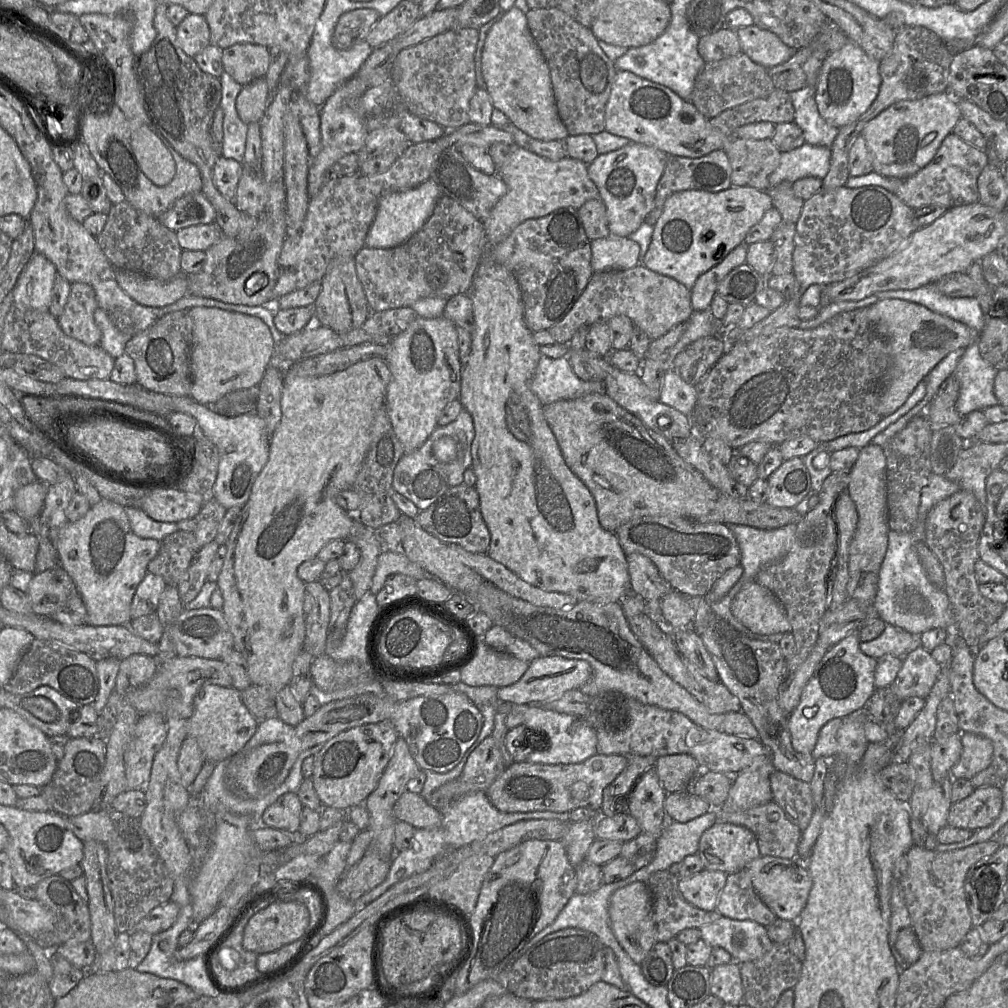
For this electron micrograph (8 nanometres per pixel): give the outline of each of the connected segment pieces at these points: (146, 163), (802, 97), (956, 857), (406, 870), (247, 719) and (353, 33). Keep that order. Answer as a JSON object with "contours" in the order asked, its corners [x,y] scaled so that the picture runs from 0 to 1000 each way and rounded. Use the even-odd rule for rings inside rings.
{"contours":[[[[147,124],[134,129],[130,135],[130,145],[145,176],[156,185],[170,181],[175,164],[169,150]]],[[[800,84],[782,93],[789,109],[787,121],[795,127],[799,142],[824,147],[832,127],[819,121],[813,113],[809,88]]],[[[986,832],[961,840],[932,845],[925,839],[906,838],[899,846],[901,862],[892,875],[897,885],[904,920],[916,943],[936,943],[951,939],[965,920],[956,882],[960,863],[973,852],[985,848],[993,838]]],[[[479,785],[461,789],[436,805],[438,809],[438,819],[430,822],[413,822],[408,839],[404,843],[398,845],[392,844],[392,849],[389,853],[383,872],[374,880],[351,894],[353,897],[353,905],[362,901],[366,896],[373,893],[392,877],[425,863],[435,850],[438,850],[440,844],[453,843],[470,834],[480,832],[485,827],[499,820],[518,813],[551,813],[559,815],[565,815],[564,806],[497,806],[489,800],[482,790],[482,787]]],[[[202,680],[192,693],[192,705],[187,714],[187,730],[194,733],[203,755],[216,757],[238,746],[256,723],[257,715],[247,706],[239,692],[239,686],[231,682]]],[[[352,9],[337,16],[329,37],[329,44],[335,50],[344,50],[363,39],[371,25],[378,18],[370,9]]]]}

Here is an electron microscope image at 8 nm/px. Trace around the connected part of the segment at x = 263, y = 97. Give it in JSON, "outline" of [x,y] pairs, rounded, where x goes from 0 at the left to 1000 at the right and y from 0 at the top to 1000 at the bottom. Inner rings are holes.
{"outline":[[[257,77],[241,85],[234,98],[238,118],[244,123],[259,121],[267,103],[267,88],[264,77]]]}

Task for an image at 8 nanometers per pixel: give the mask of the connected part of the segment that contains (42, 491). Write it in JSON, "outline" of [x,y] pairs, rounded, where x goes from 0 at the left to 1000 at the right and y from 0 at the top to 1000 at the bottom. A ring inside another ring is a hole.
{"outline":[[[36,476],[14,488],[14,506],[27,518],[36,515],[44,502],[50,480]]]}

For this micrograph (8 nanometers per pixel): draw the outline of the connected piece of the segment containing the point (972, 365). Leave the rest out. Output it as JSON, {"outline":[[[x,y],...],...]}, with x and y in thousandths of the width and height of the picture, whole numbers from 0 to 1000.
{"outline":[[[967,338],[956,346],[945,372],[951,378],[951,391],[947,405],[957,413],[964,408],[991,401],[986,391],[986,376],[990,367],[976,358]]]}

